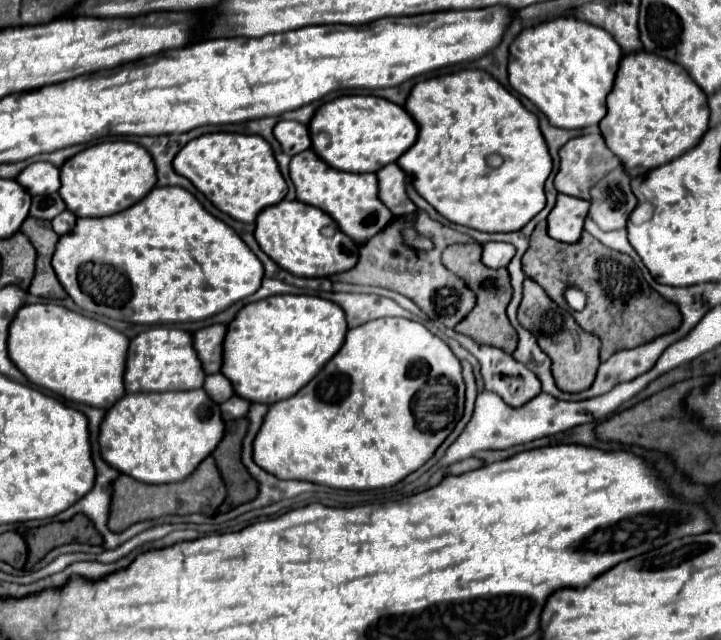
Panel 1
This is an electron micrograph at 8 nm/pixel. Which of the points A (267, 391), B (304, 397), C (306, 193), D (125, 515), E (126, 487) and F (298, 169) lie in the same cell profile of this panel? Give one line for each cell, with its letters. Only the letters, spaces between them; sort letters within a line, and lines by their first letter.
A
B
C F
D E

